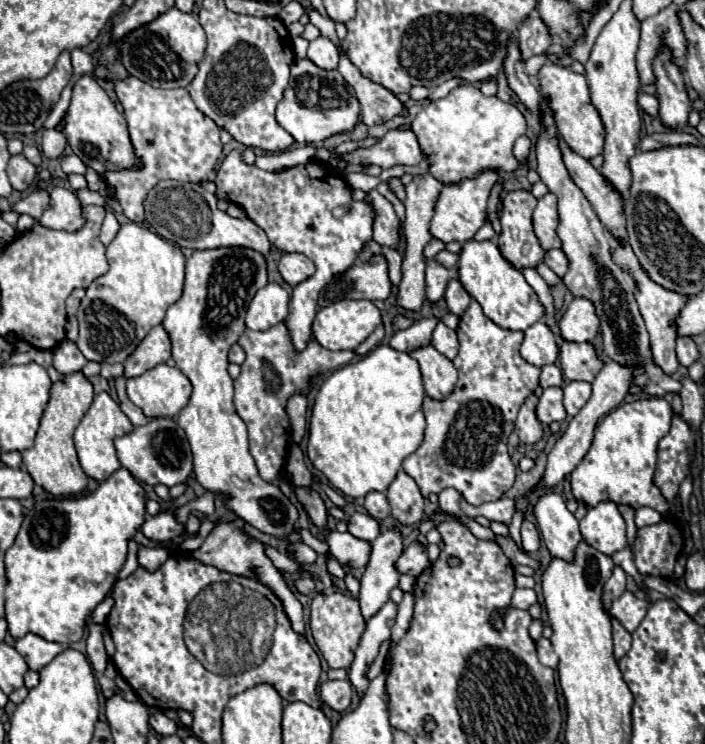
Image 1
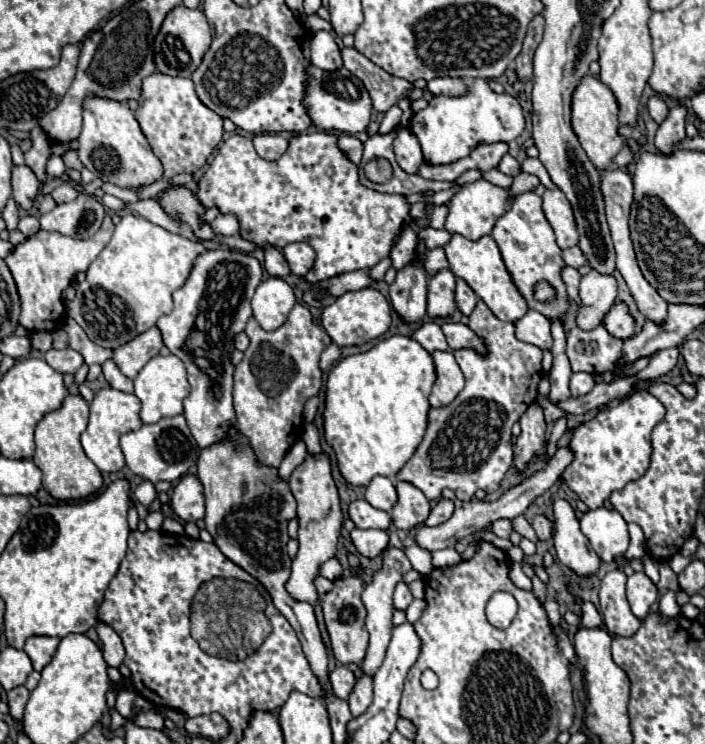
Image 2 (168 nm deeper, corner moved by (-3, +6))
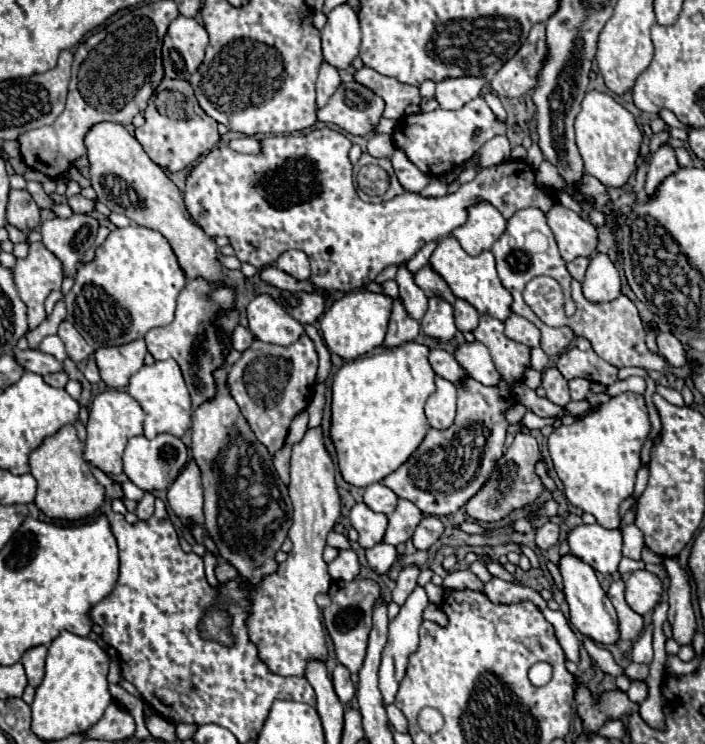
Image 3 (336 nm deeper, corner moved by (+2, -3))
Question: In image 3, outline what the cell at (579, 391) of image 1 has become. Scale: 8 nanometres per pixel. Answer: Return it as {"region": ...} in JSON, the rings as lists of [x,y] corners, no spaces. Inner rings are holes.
{"region":[[[572,379],[572,381],[568,381],[568,387],[570,387],[572,401],[582,401],[590,391],[590,381],[588,379]]]}

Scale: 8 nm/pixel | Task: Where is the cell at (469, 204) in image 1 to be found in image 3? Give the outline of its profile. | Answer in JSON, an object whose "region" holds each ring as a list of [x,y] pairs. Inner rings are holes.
{"region":[[[480,201],[468,207],[468,221],[452,235],[458,239],[468,255],[478,255],[490,249],[494,241],[504,233],[504,229],[506,227],[502,213],[494,205]]]}

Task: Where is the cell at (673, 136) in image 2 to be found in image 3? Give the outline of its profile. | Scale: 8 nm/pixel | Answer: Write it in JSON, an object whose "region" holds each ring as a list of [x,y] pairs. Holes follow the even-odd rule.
{"region":[[[670,143],[660,145],[660,149],[650,159],[650,169],[648,169],[648,175],[646,175],[646,193],[652,195],[658,187],[658,183],[662,179],[666,179],[666,175],[672,175],[678,169],[680,169],[680,165],[676,161],[674,147]]]}

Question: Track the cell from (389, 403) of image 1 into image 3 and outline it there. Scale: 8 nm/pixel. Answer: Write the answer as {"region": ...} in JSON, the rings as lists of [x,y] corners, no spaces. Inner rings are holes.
{"region":[[[406,343],[388,351],[380,351],[368,357],[360,357],[342,365],[332,381],[332,423],[330,439],[336,447],[338,467],[346,483],[354,487],[368,487],[394,473],[422,443],[428,421],[424,415],[424,403],[434,393],[434,371],[428,363],[428,347],[420,343]]]}

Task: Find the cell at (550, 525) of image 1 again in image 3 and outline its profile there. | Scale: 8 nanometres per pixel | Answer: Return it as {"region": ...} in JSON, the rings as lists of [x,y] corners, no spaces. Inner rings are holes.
{"region":[[[566,553],[560,557],[560,573],[564,579],[564,595],[566,601],[570,605],[570,623],[586,637],[600,641],[600,643],[614,643],[618,641],[618,619],[616,619],[616,611],[610,603],[610,599],[606,597],[604,589],[600,587],[594,569],[584,563],[582,559],[578,559],[574,553]]]}

